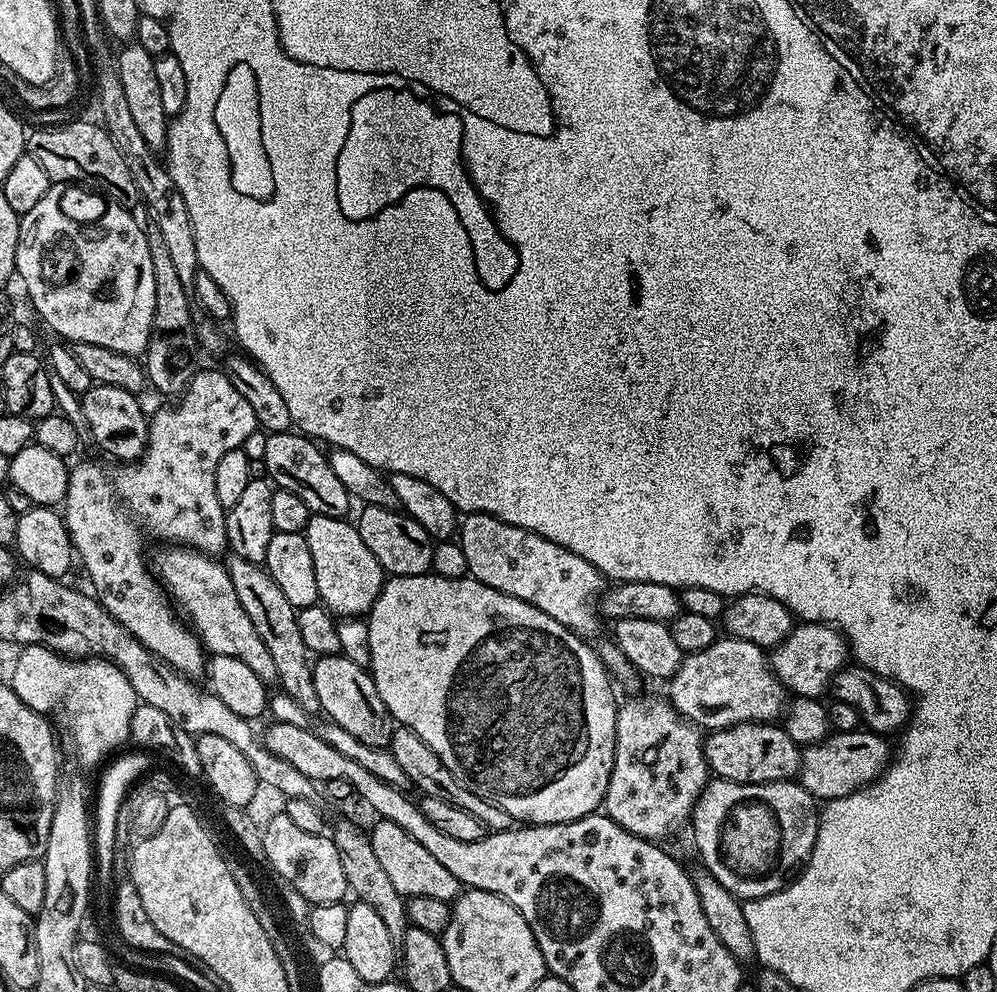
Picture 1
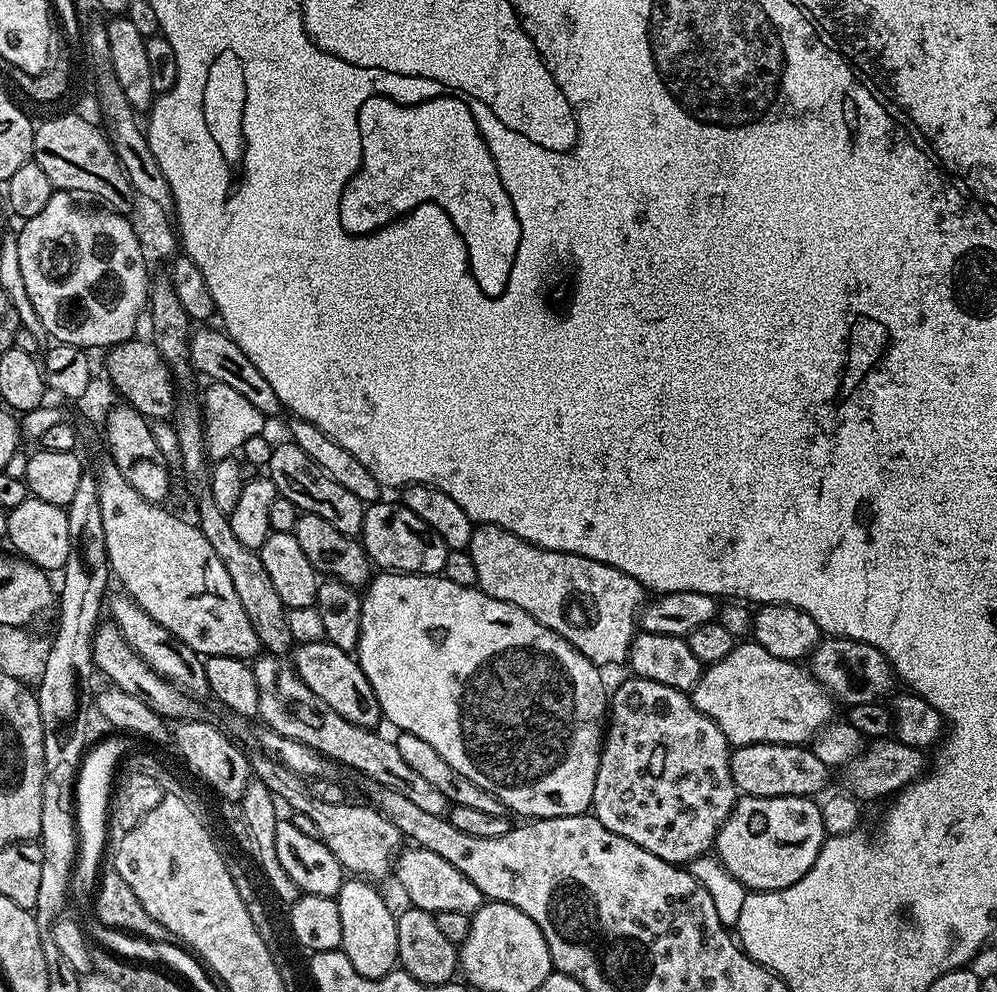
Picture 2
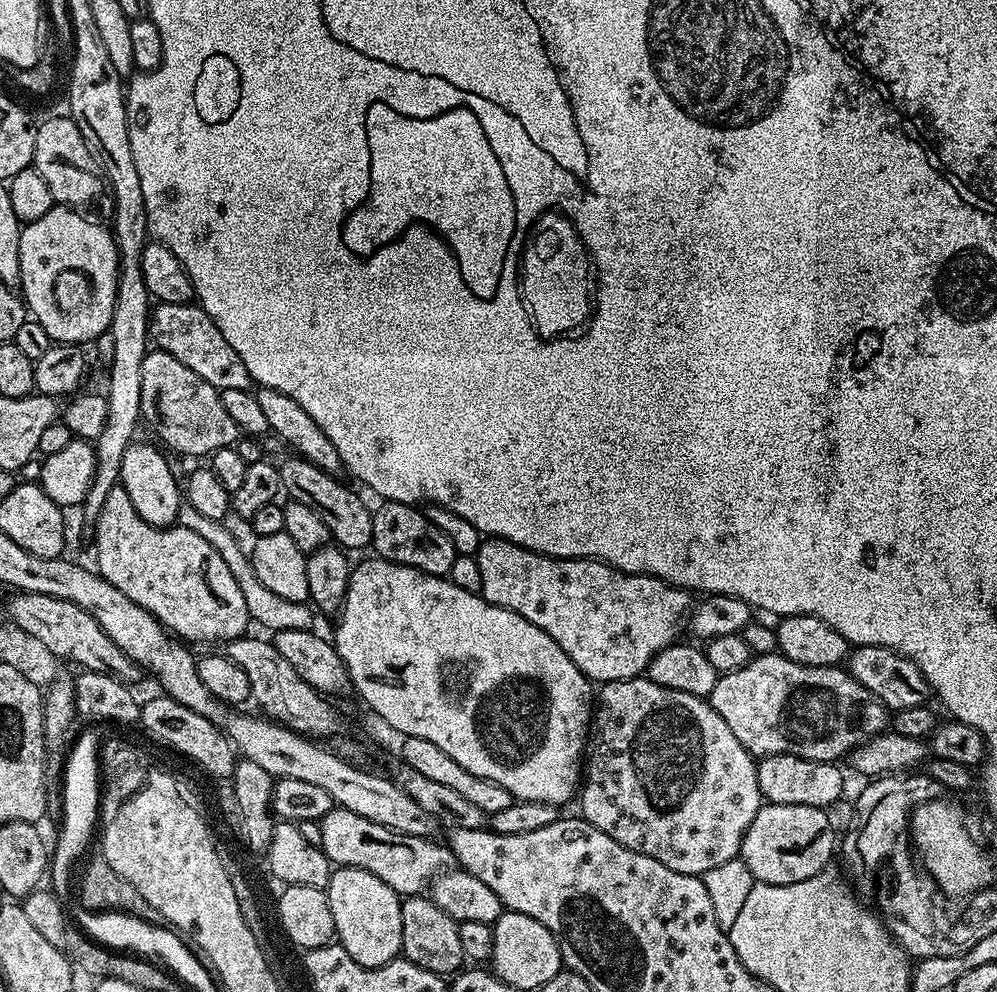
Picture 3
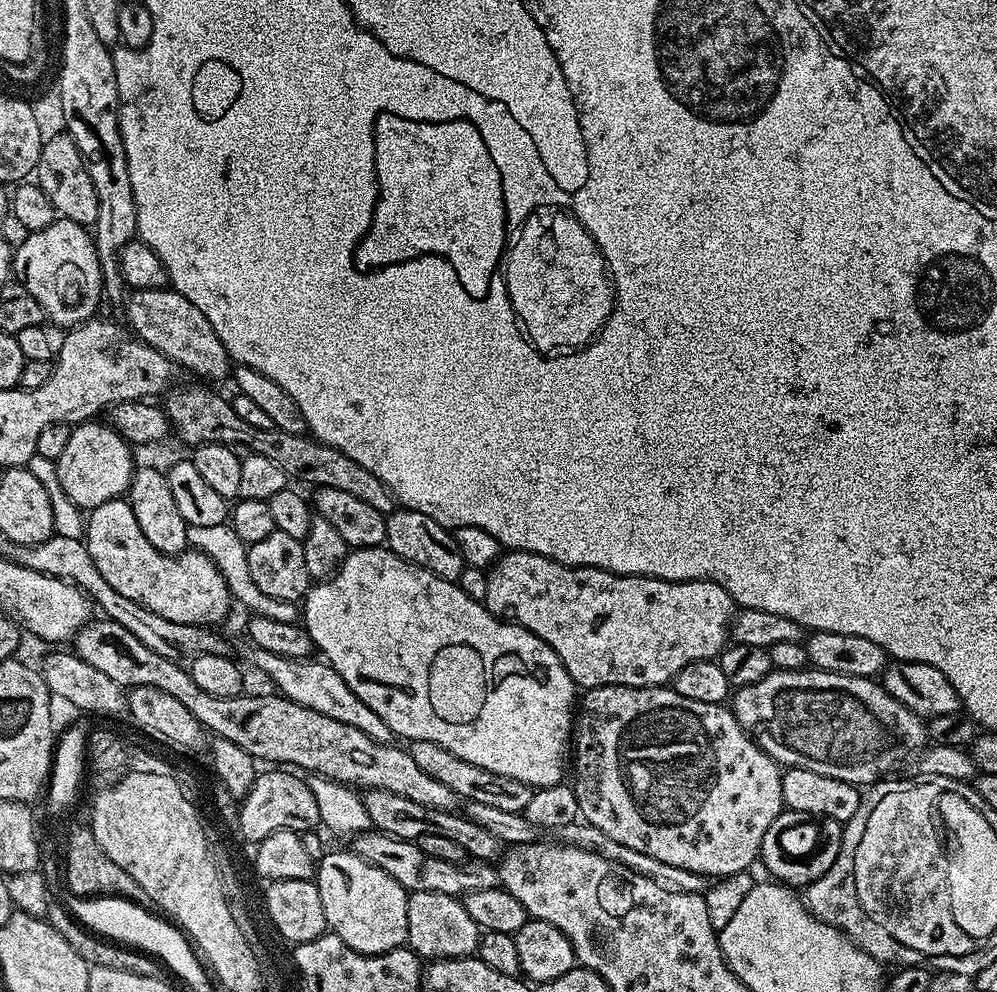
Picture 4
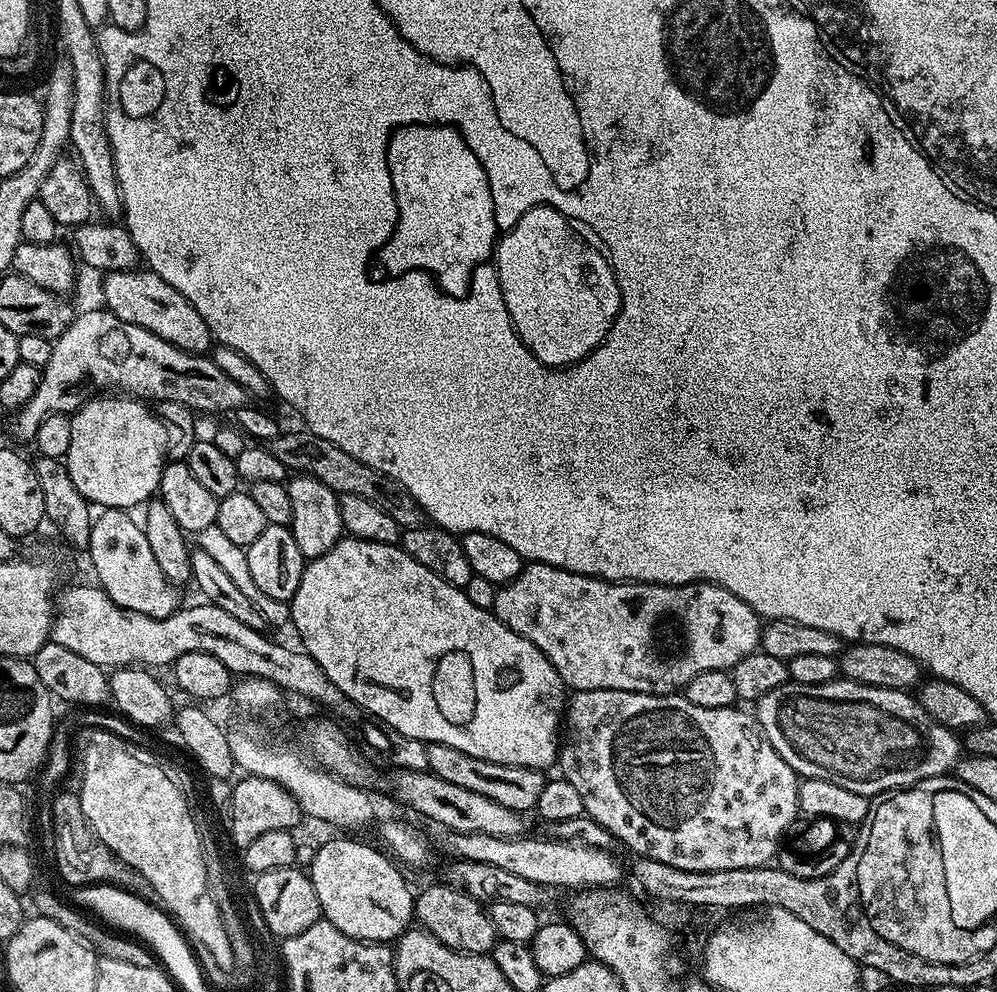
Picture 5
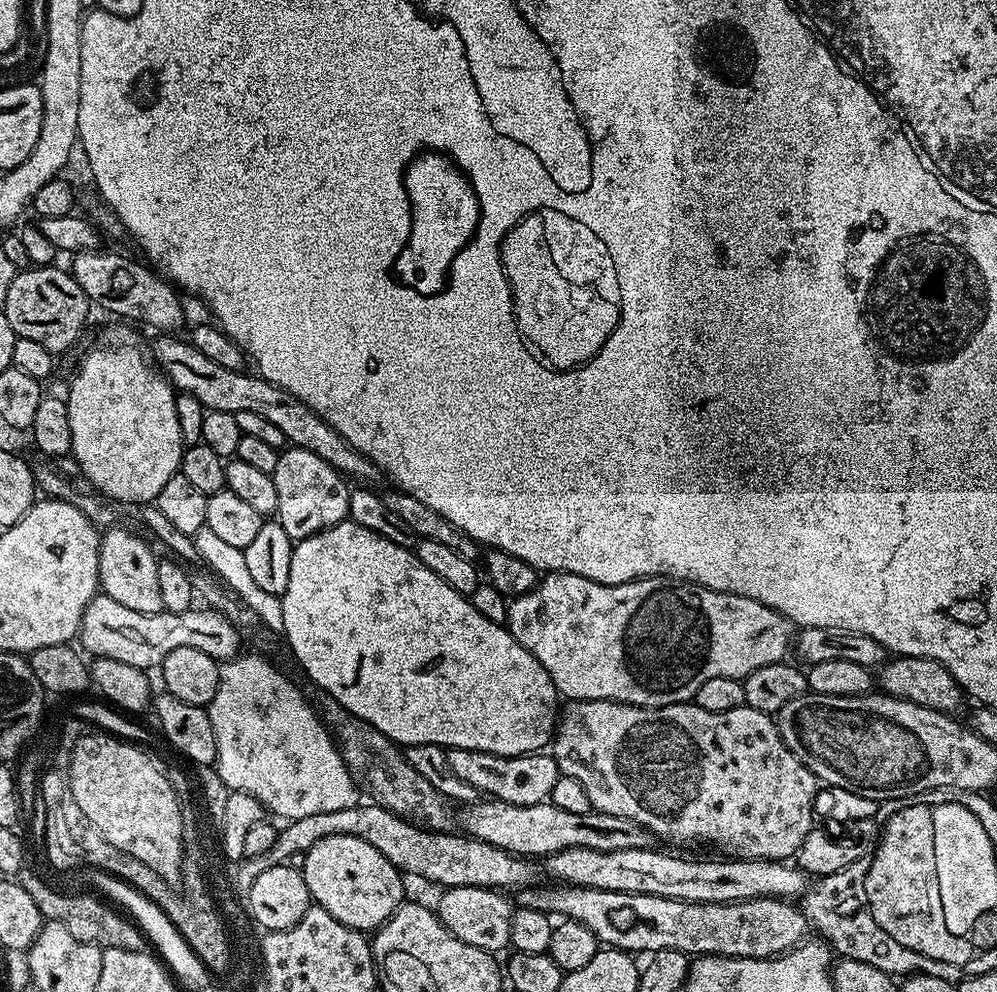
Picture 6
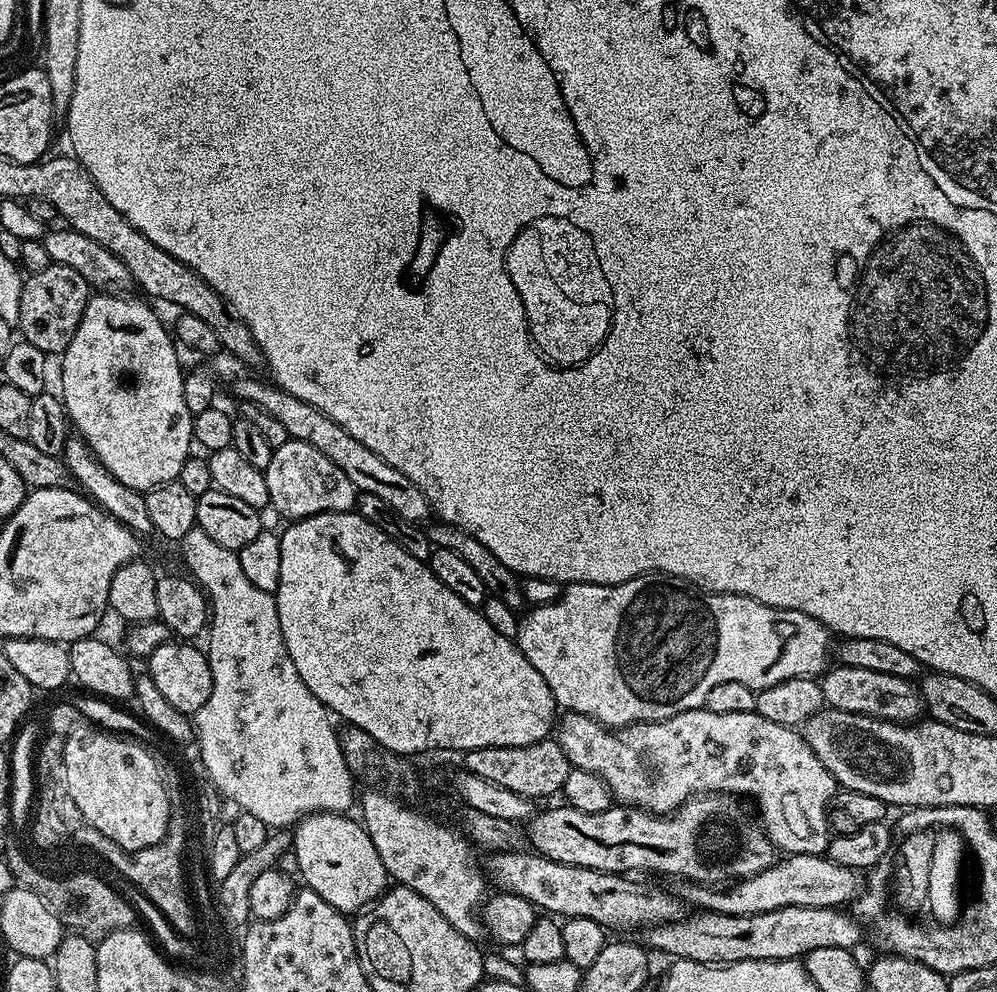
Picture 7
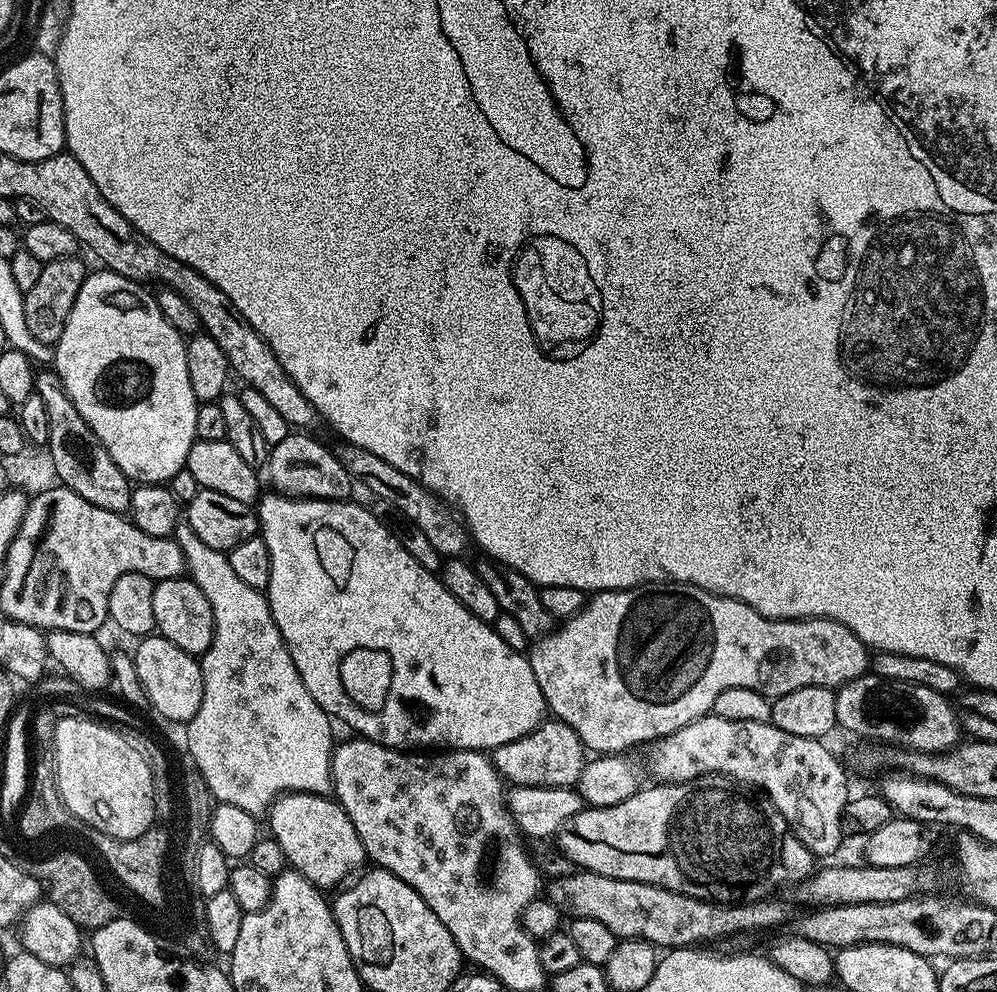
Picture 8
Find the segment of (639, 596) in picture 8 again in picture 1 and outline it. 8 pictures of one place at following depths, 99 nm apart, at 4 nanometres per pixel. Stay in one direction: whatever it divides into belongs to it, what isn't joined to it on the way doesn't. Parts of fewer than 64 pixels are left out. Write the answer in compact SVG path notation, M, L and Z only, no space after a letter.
M469 512L459 521L458 543L462 554L466 554L466 566L471 579L502 594L510 594L542 610L542 614L550 614L554 622L562 622L562 626L581 638L591 637L591 632L599 630L601 617L598 615L598 601L605 591L606 578L593 564L586 562L586 558L578 558L578 554L558 546L558 542L550 542L522 526L502 522L485 512Z

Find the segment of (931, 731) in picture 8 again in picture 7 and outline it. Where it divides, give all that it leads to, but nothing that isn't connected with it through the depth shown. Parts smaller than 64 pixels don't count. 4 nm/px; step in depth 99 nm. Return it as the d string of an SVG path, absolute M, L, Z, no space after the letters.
M837 663L835 667L829 667L818 680L827 707L846 710L850 714L866 714L879 720L893 720L899 724L921 719L924 699L912 680L903 680L894 674L877 674L875 670L858 670L858 666L842 663Z

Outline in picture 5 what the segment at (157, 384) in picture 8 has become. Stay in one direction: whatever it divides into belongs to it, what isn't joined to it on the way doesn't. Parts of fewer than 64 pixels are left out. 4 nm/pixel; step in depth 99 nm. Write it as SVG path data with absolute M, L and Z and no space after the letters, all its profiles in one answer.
M100 394L95 398L88 399L81 408L71 413L71 418L70 450L66 457L66 463L68 465L68 473L70 474L70 482L74 482L74 486L78 486L78 494L82 494L82 498L86 498L89 504L99 506L101 509L122 508L133 510L132 508L138 507L137 509L139 509L141 506L147 505L148 501L157 495L160 479L162 478L162 470L166 463L164 451L168 448L168 440L170 441L170 433L160 419L156 417L155 411L145 401L139 398L133 398L127 394Z

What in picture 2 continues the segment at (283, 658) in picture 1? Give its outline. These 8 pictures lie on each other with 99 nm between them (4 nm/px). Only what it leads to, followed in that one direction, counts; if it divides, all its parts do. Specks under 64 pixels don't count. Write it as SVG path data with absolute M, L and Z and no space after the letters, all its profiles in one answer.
M214 498L197 500L194 502L194 510L198 514L197 525L210 546L214 548L214 554L221 559L222 566L225 567L230 582L233 583L234 592L238 595L238 602L242 604L243 610L246 611L247 617L250 618L251 624L255 628L255 633L258 634L261 647L269 655L287 655L294 646L289 630L287 608L275 593L259 553L255 549L242 546L242 542L238 541L234 530L230 527L227 513L219 510Z

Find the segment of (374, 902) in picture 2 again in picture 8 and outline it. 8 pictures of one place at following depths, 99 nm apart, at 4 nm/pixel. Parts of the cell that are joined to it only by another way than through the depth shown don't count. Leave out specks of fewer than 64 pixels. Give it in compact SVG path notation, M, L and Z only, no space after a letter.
M289 792L273 802L266 813L267 820L267 831L282 848L287 863L321 890L343 885L365 867L366 857L358 830L354 830L354 822L350 822L346 810L335 799L309 792Z

